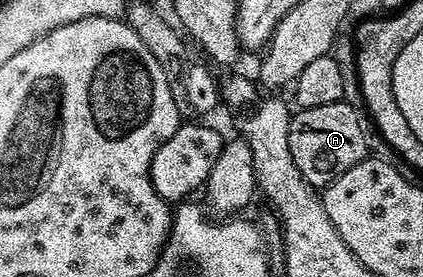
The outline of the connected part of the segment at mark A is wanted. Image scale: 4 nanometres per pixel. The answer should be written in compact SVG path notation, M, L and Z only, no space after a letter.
M347 100L326 103L326 107L300 109L290 123L290 155L298 171L313 187L327 187L338 175L350 171L369 156L368 133Z

